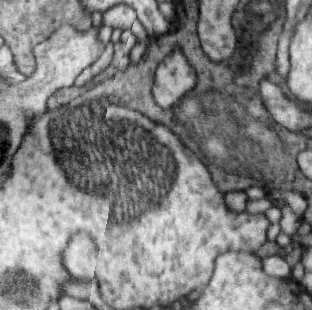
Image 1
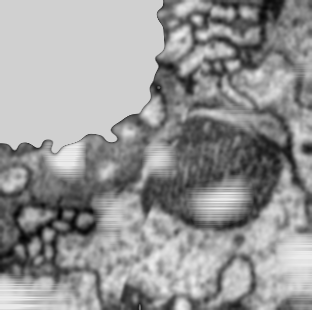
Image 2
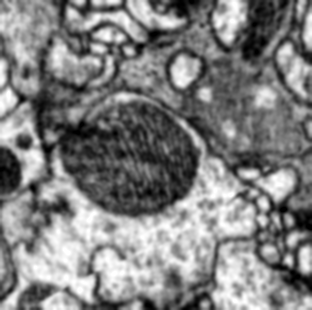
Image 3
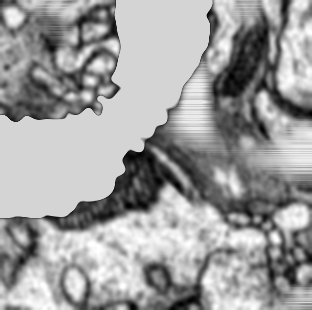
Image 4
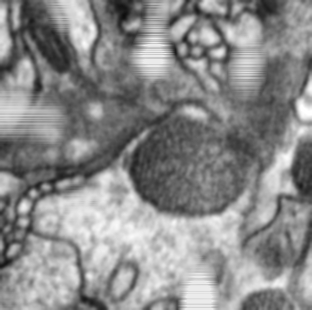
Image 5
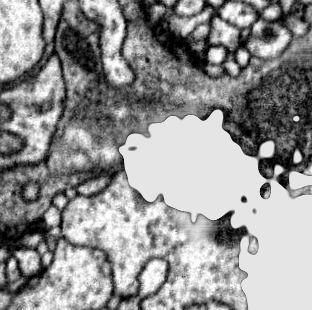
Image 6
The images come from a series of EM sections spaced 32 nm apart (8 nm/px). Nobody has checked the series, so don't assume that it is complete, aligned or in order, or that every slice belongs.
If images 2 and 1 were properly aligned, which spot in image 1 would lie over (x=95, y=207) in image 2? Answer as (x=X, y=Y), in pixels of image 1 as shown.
(x=228, y=184)

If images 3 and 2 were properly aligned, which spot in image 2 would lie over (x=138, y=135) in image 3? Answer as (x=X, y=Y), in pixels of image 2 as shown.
(x=209, y=152)

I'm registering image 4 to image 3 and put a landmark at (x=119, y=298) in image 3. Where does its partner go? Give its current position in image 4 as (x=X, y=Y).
(x=106, y=301)

